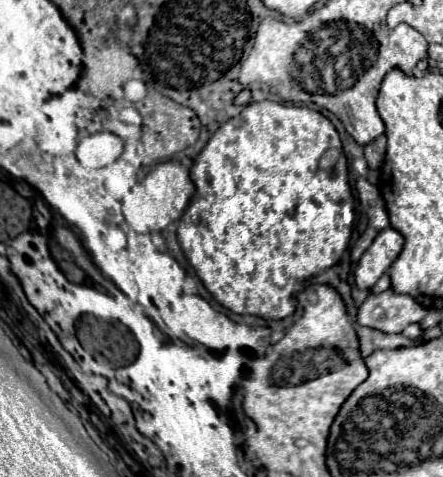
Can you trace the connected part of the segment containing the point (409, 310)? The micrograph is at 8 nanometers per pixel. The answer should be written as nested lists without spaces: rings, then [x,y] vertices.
[[[387,290],[383,294],[371,294],[365,304],[359,306],[357,322],[381,332],[401,332],[409,324],[421,322],[425,314],[427,308],[423,308],[415,298]]]

